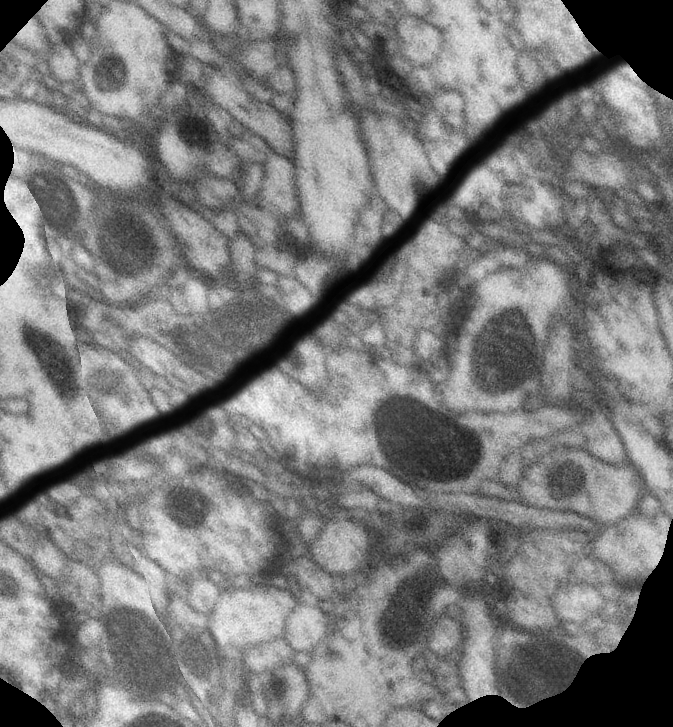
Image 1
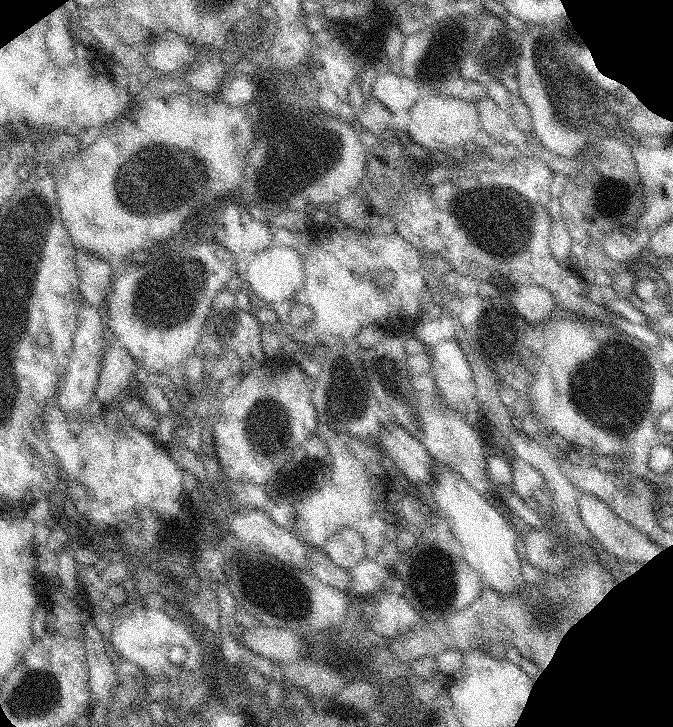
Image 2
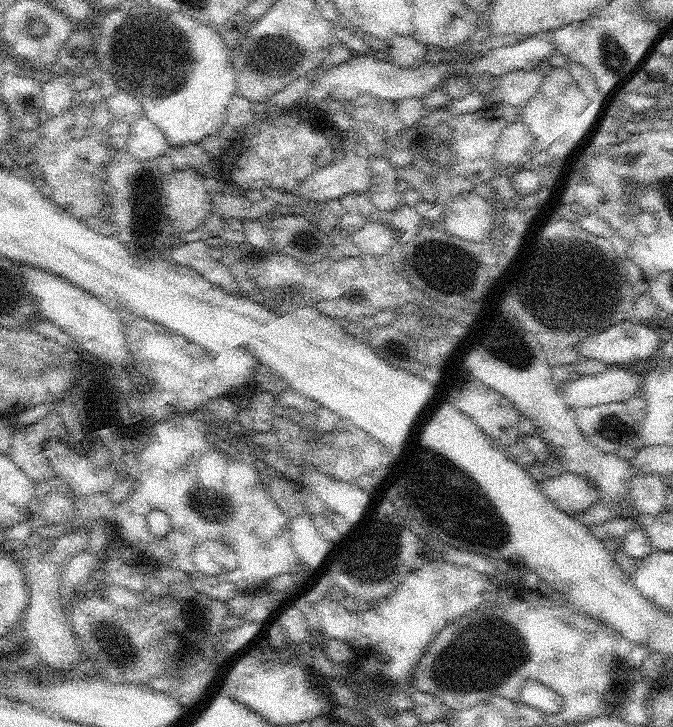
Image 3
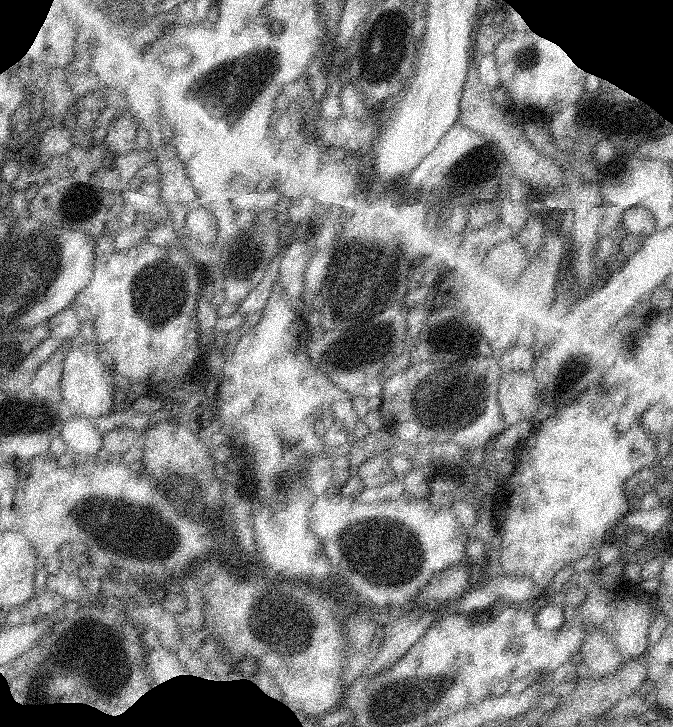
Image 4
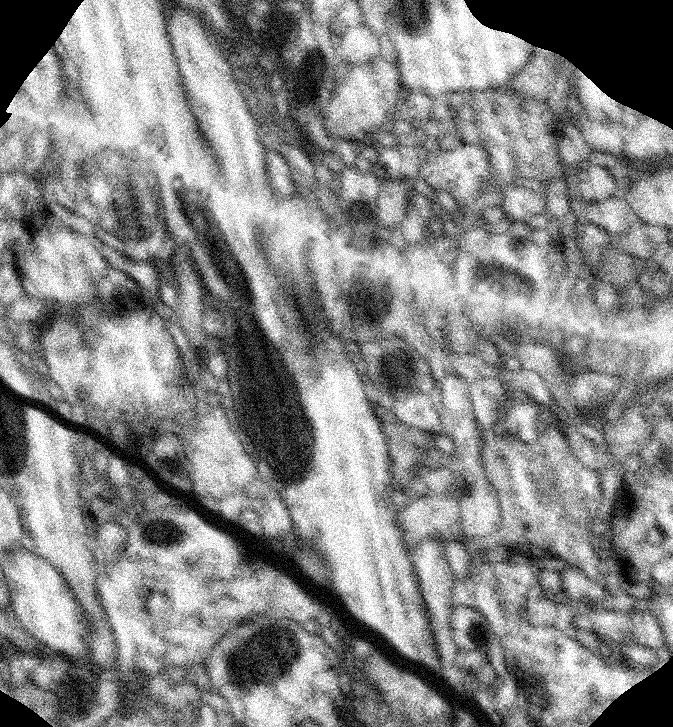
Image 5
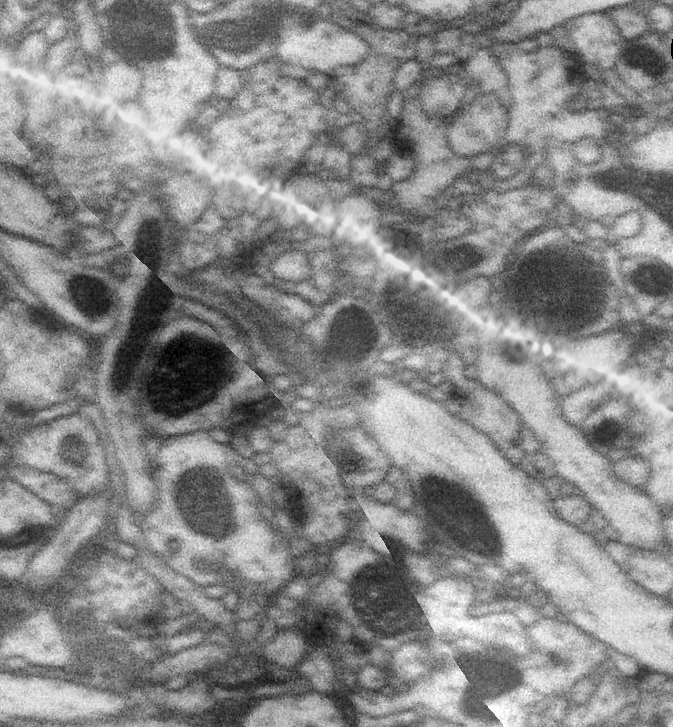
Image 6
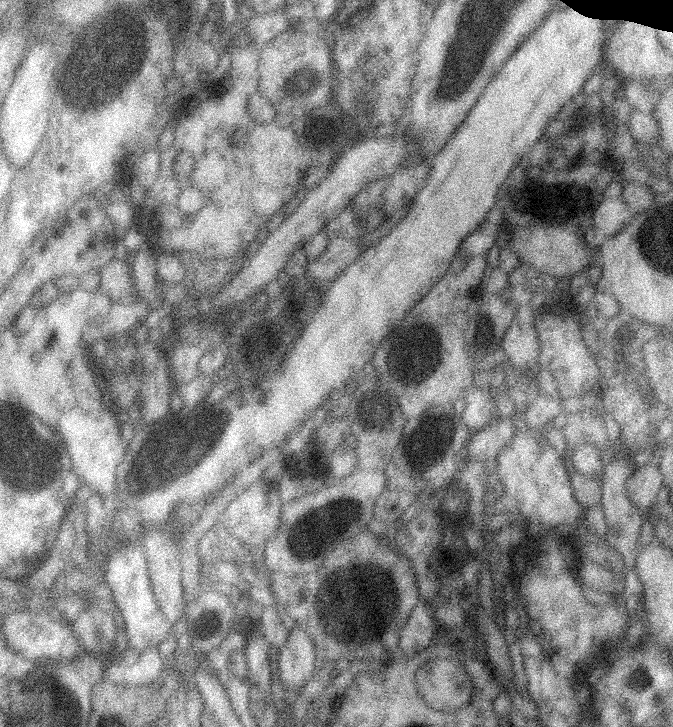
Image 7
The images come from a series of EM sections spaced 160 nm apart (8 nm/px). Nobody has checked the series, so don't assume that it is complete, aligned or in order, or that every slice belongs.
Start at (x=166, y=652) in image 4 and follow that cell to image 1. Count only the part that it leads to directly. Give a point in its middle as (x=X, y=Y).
(x=571, y=601)

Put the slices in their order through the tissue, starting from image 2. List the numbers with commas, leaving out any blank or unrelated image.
2, 4, 1, 6, 3, 7, 5

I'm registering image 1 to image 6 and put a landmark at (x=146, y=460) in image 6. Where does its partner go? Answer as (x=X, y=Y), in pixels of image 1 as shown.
(x=529, y=417)

